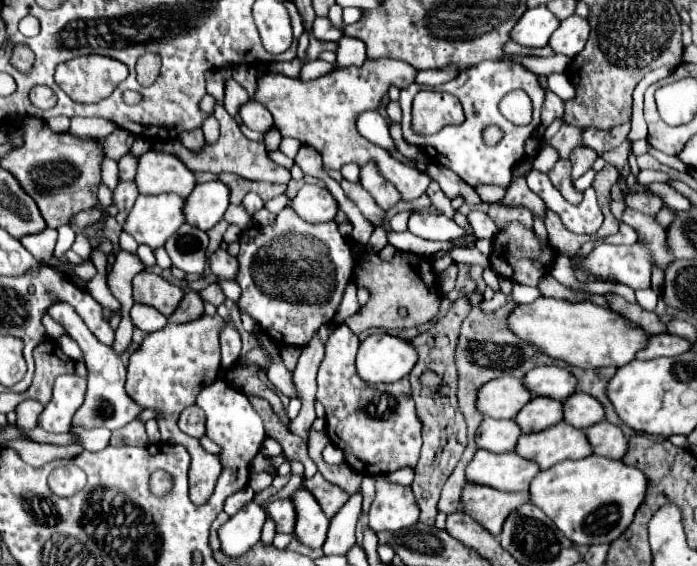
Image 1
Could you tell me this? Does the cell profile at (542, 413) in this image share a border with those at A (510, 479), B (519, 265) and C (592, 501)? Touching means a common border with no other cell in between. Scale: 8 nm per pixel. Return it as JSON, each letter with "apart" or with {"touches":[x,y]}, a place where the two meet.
{"A":"apart","B":"apart","C":"apart"}

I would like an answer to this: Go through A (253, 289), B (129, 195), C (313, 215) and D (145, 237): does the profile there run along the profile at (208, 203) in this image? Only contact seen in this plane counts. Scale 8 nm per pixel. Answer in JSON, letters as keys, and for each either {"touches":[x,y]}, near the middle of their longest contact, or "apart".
{"A":"apart","B":"apart","C":"apart","D":{"touches":[182,210]}}

